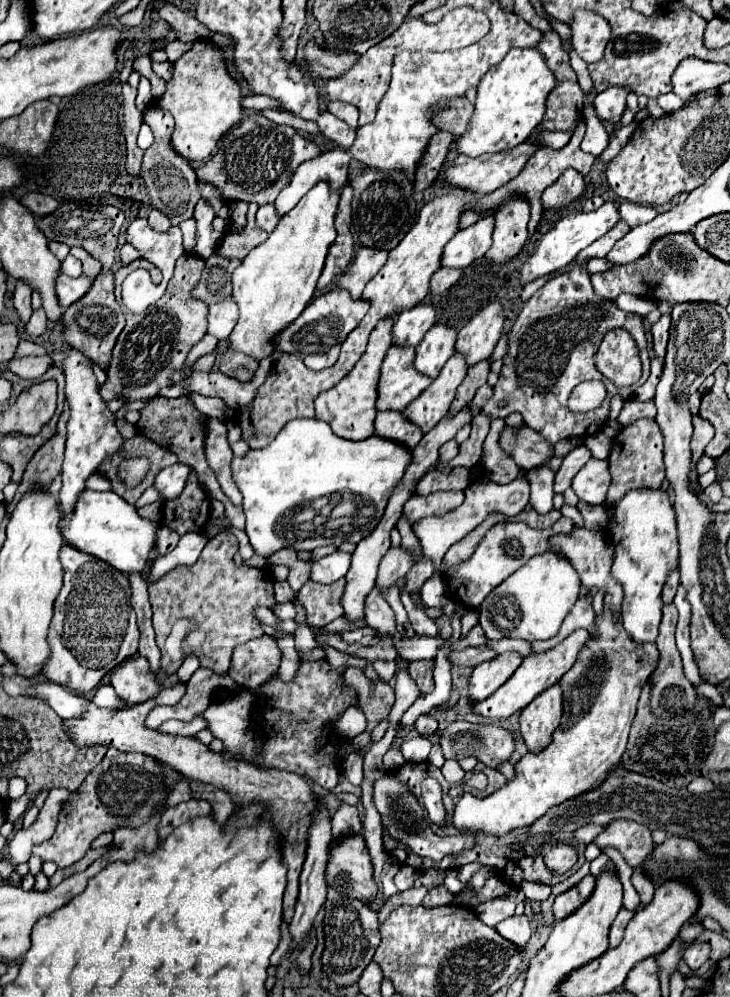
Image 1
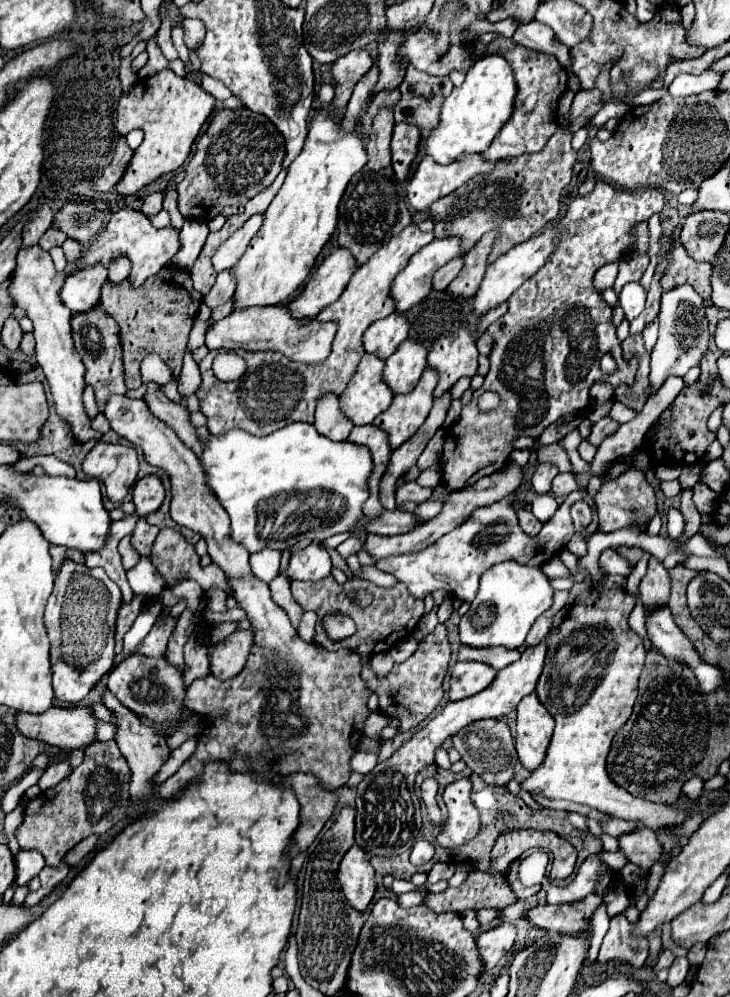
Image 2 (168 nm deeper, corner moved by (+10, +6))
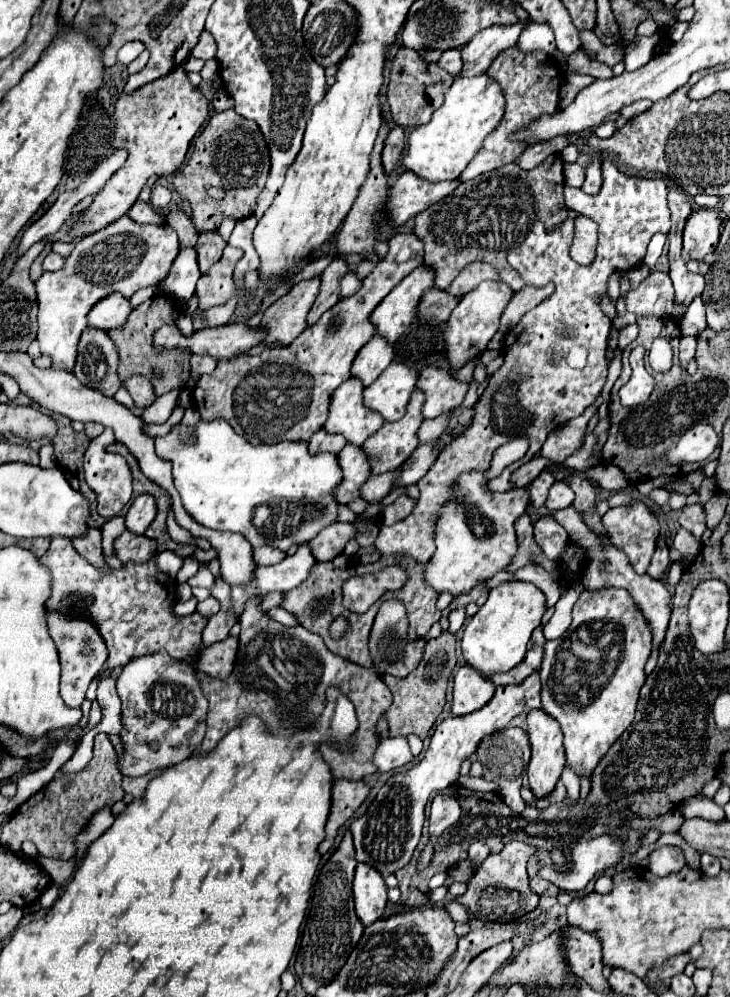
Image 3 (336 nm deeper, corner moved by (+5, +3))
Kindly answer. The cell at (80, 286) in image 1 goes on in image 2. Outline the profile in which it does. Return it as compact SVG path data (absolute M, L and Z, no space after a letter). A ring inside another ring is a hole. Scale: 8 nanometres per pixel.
M90 265L88 269L76 269L66 277L60 289L60 299L74 313L88 311L100 301L100 287L106 281L106 277L108 275L104 265Z

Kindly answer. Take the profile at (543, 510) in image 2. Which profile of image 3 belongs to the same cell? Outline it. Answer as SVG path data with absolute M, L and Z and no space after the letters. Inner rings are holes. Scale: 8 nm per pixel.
M551 516L547 518L539 518L533 526L533 538L535 542L541 546L541 550L551 558L551 560L557 560L565 548L567 548L567 532L565 528Z

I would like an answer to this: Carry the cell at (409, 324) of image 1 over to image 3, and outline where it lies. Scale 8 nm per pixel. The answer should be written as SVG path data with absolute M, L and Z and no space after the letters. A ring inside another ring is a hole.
M373 336L353 360L351 376L359 378L363 386L369 386L391 364L393 356L395 356L393 346L389 346L389 342L385 342L381 336Z

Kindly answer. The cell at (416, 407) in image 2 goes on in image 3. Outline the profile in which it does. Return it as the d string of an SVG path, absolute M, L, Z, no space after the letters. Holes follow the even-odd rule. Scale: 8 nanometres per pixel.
M419 390L413 392L405 416L397 422L387 422L381 426L379 432L375 432L361 450L369 456L369 466L373 468L373 476L391 472L399 468L417 448L417 428L421 426L421 406L423 406L423 396Z

